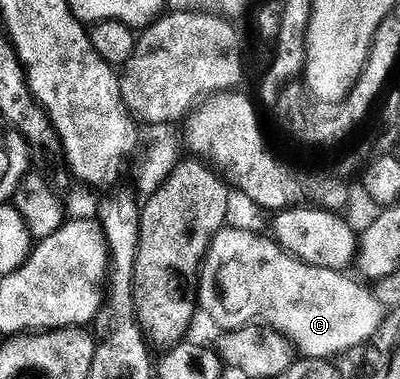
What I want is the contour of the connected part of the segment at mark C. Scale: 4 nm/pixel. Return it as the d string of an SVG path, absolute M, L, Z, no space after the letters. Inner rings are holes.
M226 225L215 233L202 261L200 274L196 279L196 303L201 310L202 307L206 310L207 317L223 332L257 324L261 320L265 326L275 329L290 340L305 358L333 360L369 343L384 327L384 308L375 298L373 290L366 285L357 287L346 275L327 267L313 267L294 258L282 250L273 238L263 237L256 232L242 232Z

